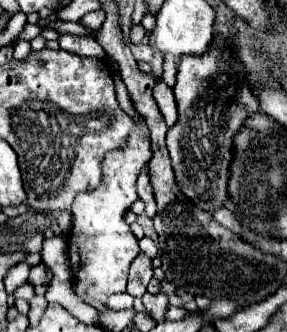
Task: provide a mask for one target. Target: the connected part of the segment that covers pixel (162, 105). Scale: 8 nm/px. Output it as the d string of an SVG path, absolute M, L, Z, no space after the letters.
M159 79L155 83L155 87L153 87L153 97L155 97L157 105L159 105L159 111L165 117L167 127L173 127L177 123L177 117L179 117L179 113L177 113L177 101L173 97L173 91Z

